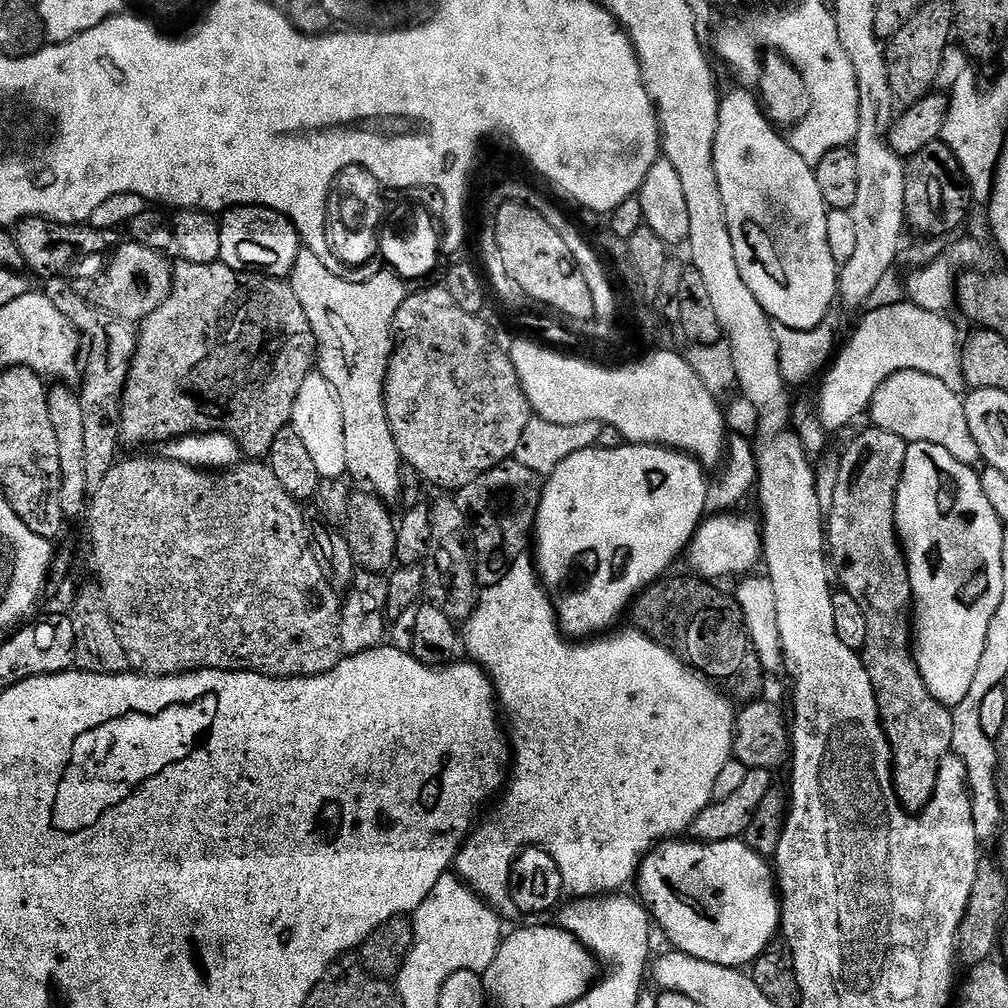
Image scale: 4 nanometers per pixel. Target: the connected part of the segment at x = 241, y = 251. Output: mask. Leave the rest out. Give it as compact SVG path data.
M249 206L229 208L219 217L220 225L220 260L236 272L265 272L268 278L291 277L296 257L302 251L299 232L292 226L287 216L269 208Z

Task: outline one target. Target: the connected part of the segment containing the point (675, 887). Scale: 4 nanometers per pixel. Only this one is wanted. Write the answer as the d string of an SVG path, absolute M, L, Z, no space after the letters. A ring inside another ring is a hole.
M684 838L661 842L640 862L634 875L634 888L651 915L651 919L668 935L677 952L714 962L718 966L743 969L763 952L769 951L772 939L777 939L780 927L781 897L774 887L774 872L769 861L749 848L743 839L723 840L717 844L687 844Z

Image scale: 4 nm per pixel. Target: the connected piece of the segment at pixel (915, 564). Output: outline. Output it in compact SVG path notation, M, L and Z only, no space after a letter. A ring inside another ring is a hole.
M908 444L904 455L904 469L900 471L900 481L896 487L896 534L902 549L905 565L908 569L908 584L912 588L911 607L914 609L914 663L916 671L928 693L945 706L961 704L970 690L970 682L980 668L980 658L984 653L984 642L988 636L988 628L996 616L996 609L1001 607L1004 596L1004 529L1005 525L999 517L993 515L991 504L982 503L980 496L981 481L971 476L969 469L960 464L945 448L933 444Z

